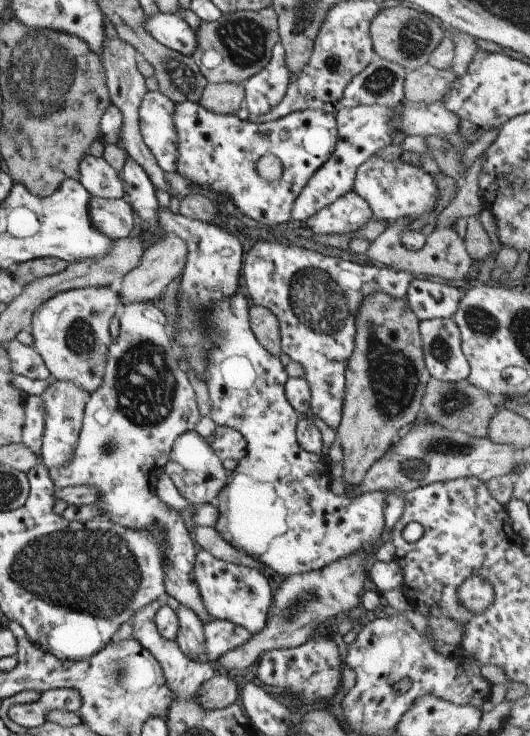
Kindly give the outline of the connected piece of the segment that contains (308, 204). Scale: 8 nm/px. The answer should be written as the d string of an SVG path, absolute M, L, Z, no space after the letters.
M360 105L343 107L335 115L338 140L330 158L312 175L300 196L296 198L291 210L291 218L298 222L307 221L320 209L330 206L337 198L353 190L355 176L361 164L364 164L378 150L391 144L398 131L393 124L400 105L385 107L382 105Z

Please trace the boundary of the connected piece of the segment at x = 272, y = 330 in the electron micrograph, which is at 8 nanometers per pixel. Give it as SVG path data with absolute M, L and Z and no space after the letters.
M250 303L249 325L256 340L267 351L270 351L270 354L279 358L283 350L281 349L279 324L273 312L266 307Z

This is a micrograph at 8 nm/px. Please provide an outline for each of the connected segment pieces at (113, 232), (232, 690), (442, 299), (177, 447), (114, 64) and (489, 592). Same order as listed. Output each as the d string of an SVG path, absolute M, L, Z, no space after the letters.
M91 197L87 206L91 223L112 241L126 238L134 228L134 210L124 199Z
M215 674L202 685L197 699L205 709L223 709L236 702L236 686L231 677Z
M424 278L412 279L406 296L420 321L453 317L461 298L462 293L458 288Z
M195 430L181 434L174 441L164 470L172 479L178 492L190 502L192 507L204 503L215 505L218 493L224 488L229 475L208 441Z
M106 38L103 46L102 61L105 68L105 75L107 76L106 86L109 90L111 102L123 114L123 123L120 132L120 138L123 140L122 148L145 170L145 173L148 174L149 179L154 183L156 189L166 190L168 179L154 158L152 151L145 144L139 125L139 108L148 90L144 83L145 78L136 66L136 49L120 38L113 40Z
M474 575L457 588L457 597L467 611L477 615L490 608L495 601L495 590L485 578Z

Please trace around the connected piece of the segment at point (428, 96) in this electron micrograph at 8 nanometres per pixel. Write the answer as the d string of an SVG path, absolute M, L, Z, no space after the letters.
M430 64L408 70L404 81L405 101L423 105L440 103L456 79L451 68L438 70Z

